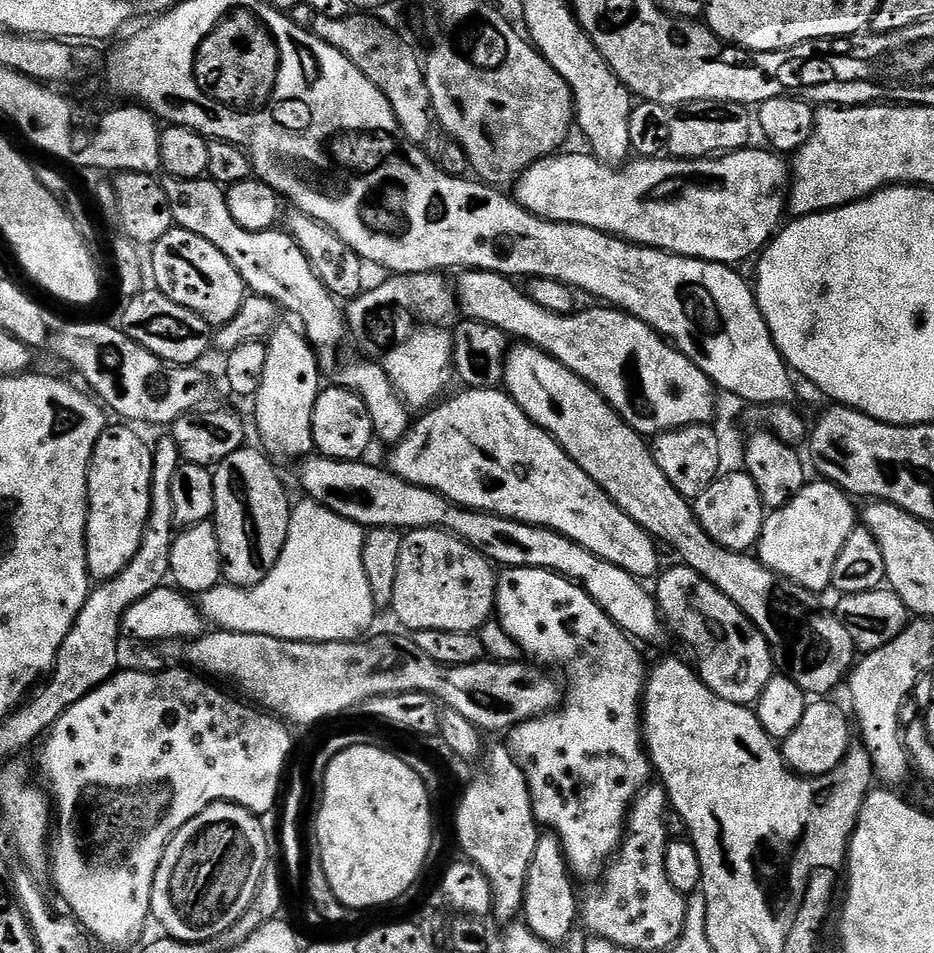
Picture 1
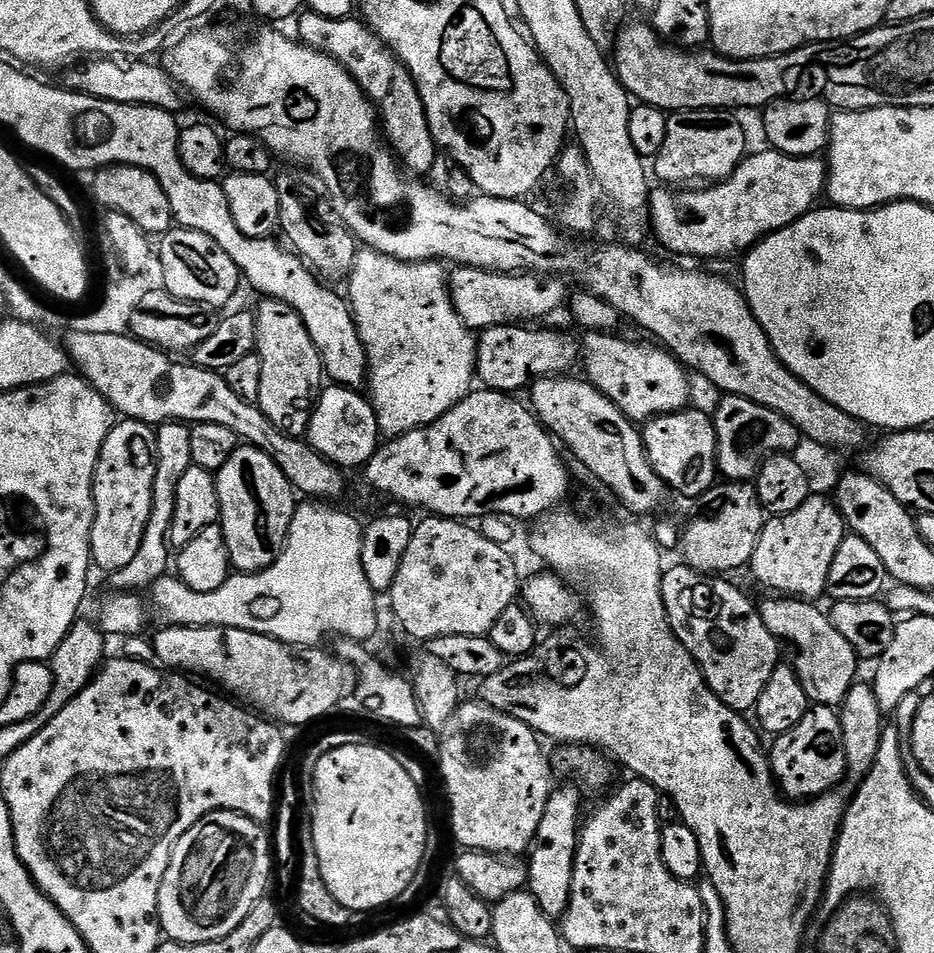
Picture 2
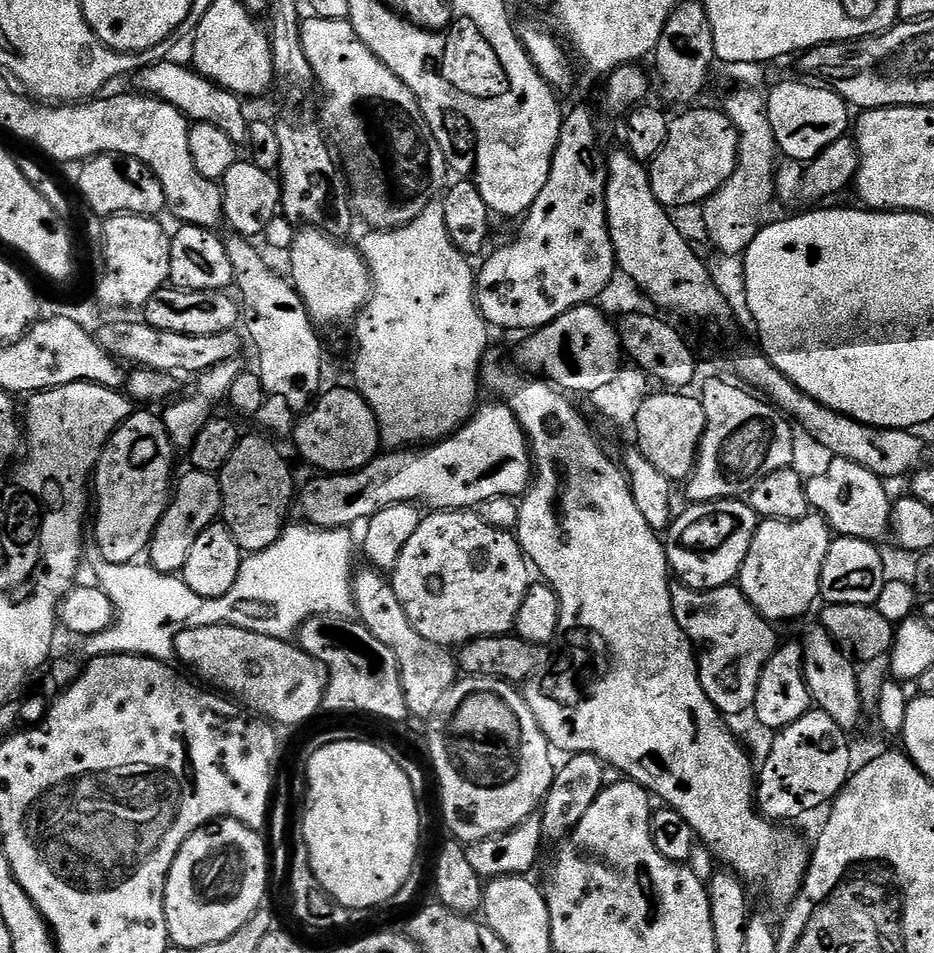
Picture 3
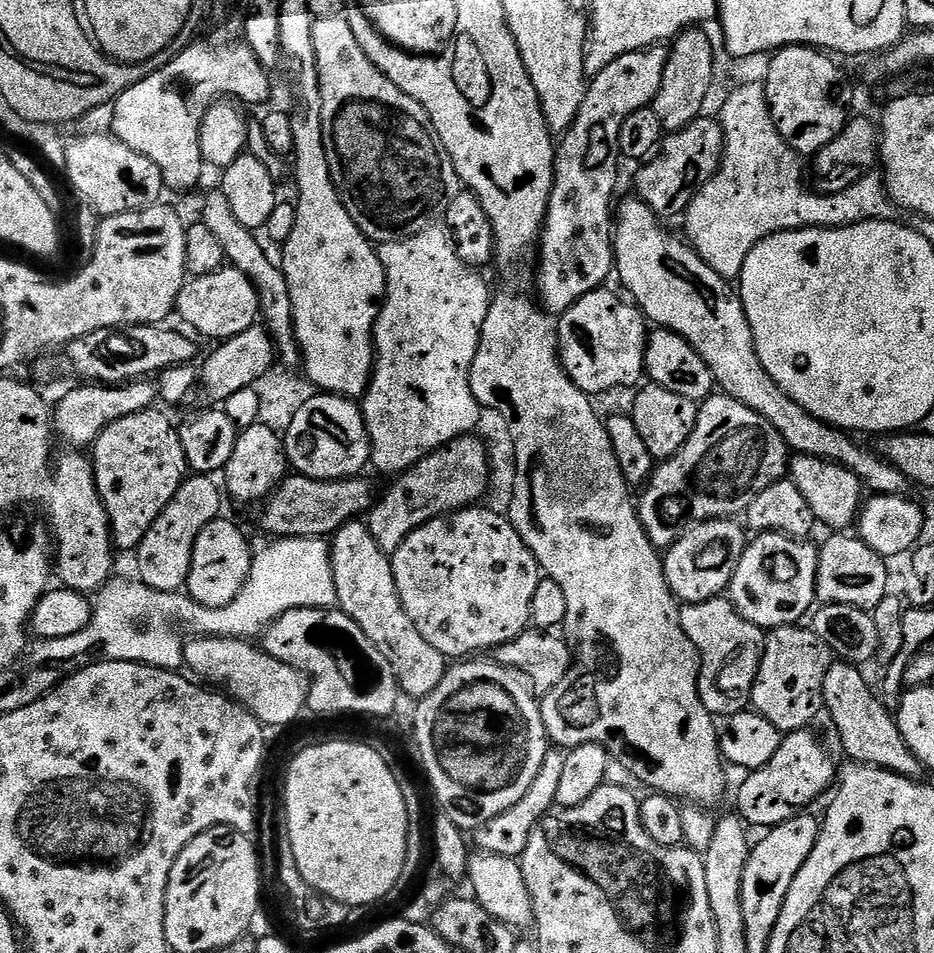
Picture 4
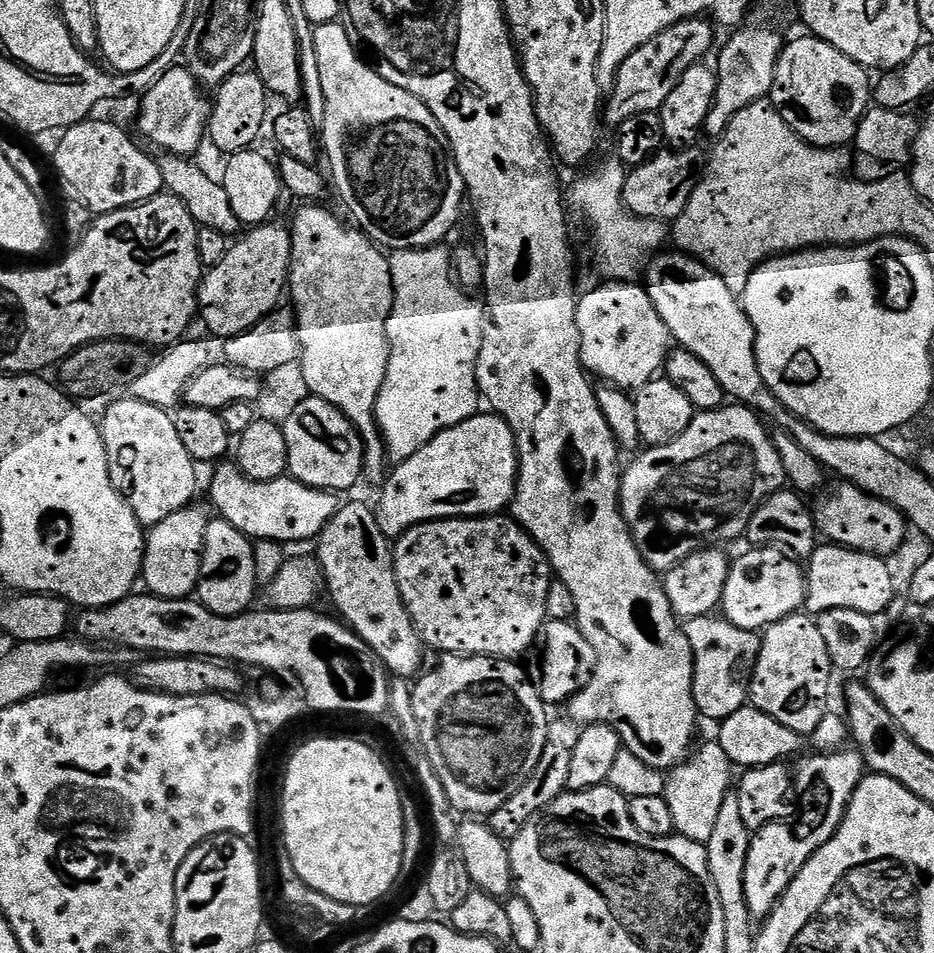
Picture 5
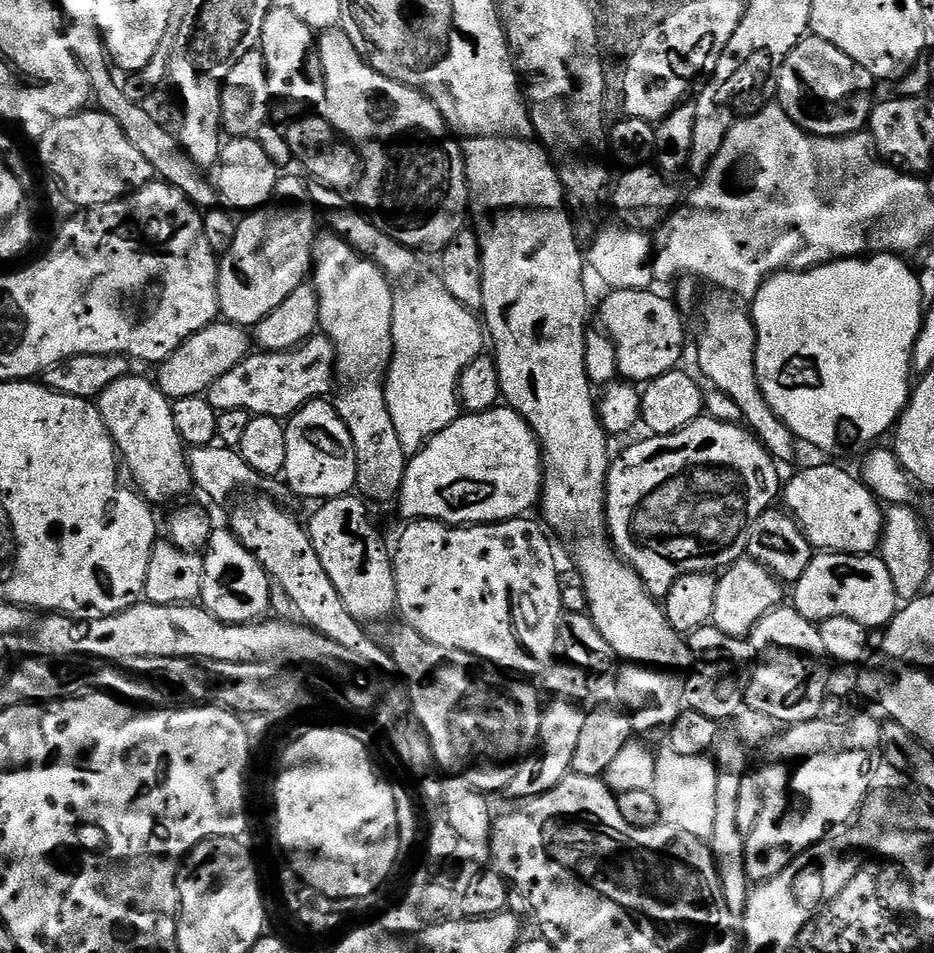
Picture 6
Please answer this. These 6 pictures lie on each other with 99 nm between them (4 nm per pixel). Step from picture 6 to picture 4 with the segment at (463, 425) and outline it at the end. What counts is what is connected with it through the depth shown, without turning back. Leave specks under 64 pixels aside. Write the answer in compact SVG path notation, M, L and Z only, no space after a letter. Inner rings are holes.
M476 434L459 436L393 480L396 481L385 490L381 500L379 497L373 503L366 516L374 542L389 554L396 552L412 531L436 516L483 501L480 499L488 488L488 448Z

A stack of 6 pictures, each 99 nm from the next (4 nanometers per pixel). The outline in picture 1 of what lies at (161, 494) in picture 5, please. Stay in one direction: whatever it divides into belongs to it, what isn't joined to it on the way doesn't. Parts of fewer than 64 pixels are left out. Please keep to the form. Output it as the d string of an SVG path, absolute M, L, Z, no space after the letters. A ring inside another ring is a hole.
M116 422L116 425L105 427L104 432L98 438L98 442L92 451L92 461L88 467L88 521L86 522L86 530L84 537L86 538L86 562L88 563L88 574L93 581L103 582L114 578L122 570L126 570L126 566L134 558L134 554L138 554L138 546L142 546L142 530L148 521L150 514L150 502L152 501L152 448L142 437L136 432L137 429L132 426L125 426L123 423Z

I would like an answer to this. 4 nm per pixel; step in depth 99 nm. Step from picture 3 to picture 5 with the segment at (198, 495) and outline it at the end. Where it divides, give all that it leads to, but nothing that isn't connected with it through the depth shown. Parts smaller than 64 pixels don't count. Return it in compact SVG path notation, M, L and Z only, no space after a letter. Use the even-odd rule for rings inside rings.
M189 506L178 510L170 514L170 518L162 518L162 522L147 529L142 584L148 587L145 589L153 596L161 596L167 600L182 600L195 593L196 583L200 580L206 526L210 519L207 507L206 509L196 507Z

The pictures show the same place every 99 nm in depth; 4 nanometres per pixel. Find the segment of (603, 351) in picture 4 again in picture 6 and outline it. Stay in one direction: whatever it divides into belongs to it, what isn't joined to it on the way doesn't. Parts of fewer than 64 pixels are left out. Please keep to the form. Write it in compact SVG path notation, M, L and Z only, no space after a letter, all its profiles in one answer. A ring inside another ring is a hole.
M632 289L609 291L604 305L600 308L603 331L612 340L617 352L617 370L625 381L636 386L647 385L649 380L657 380L662 374L673 371L684 356L684 320L681 309L671 299L659 296L656 290Z

